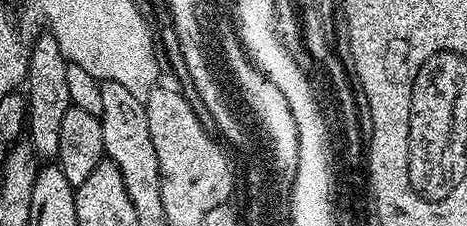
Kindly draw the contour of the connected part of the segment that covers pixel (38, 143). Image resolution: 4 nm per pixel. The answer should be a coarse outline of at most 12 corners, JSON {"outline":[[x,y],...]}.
{"outline":[[51,33],[28,56],[27,142],[37,160],[58,153],[72,106],[69,62]]}

